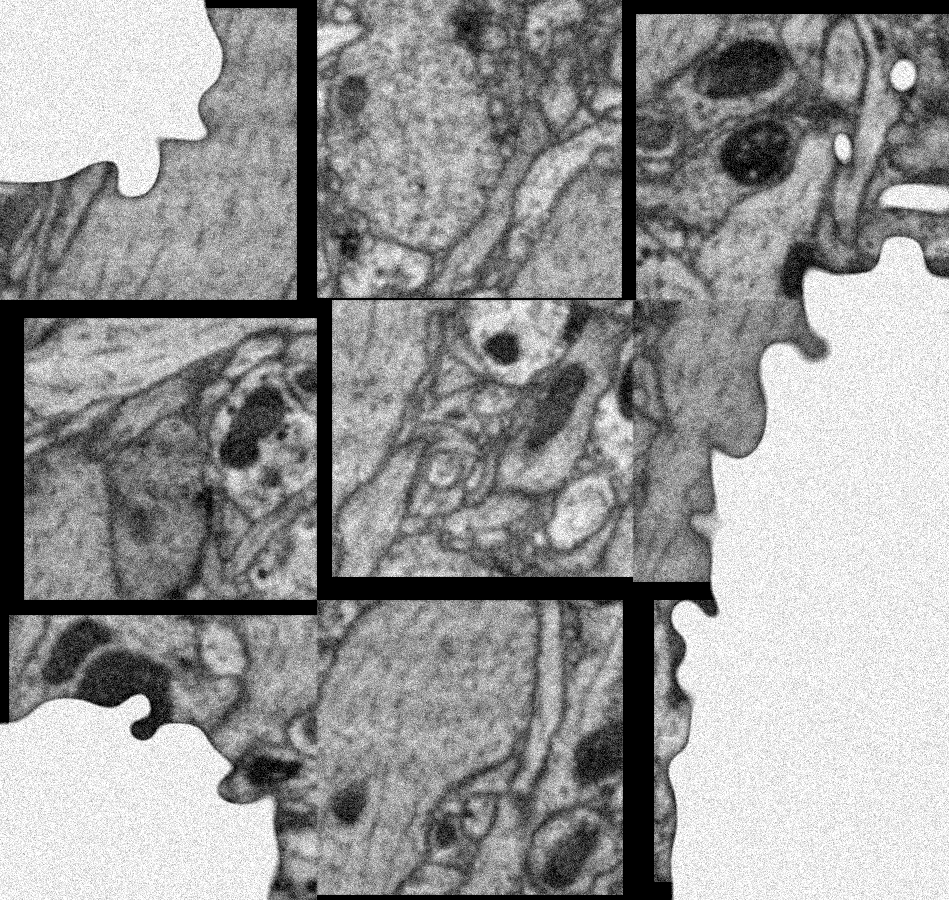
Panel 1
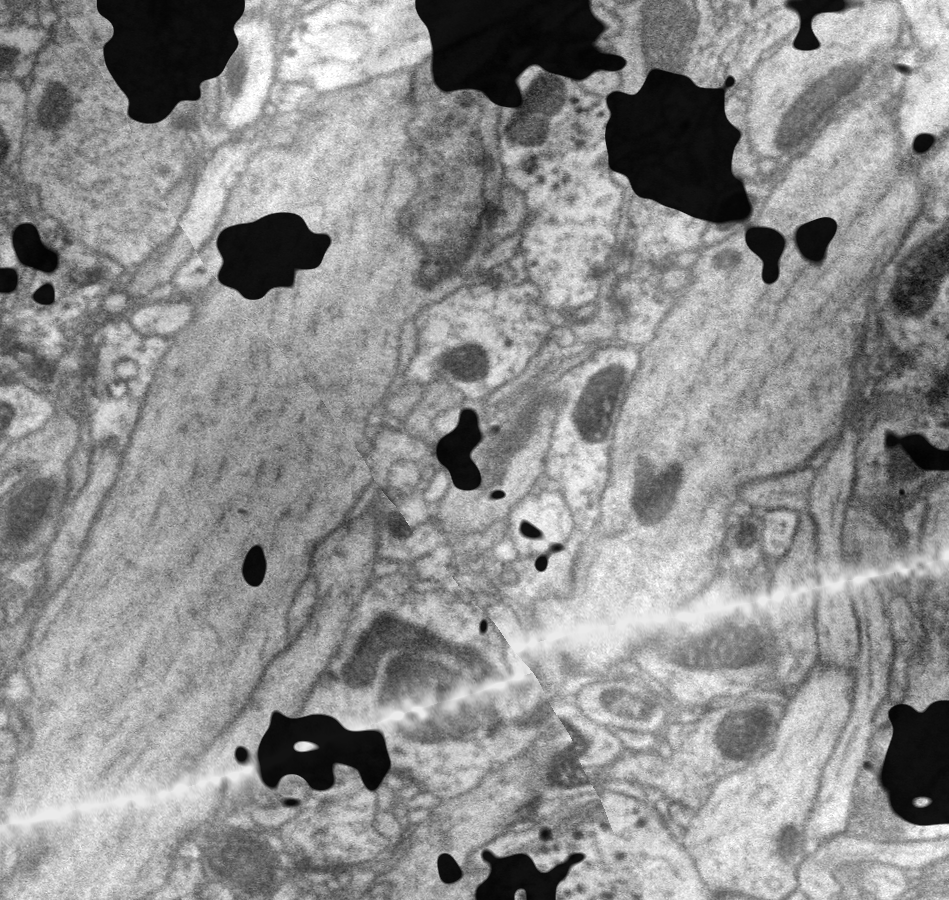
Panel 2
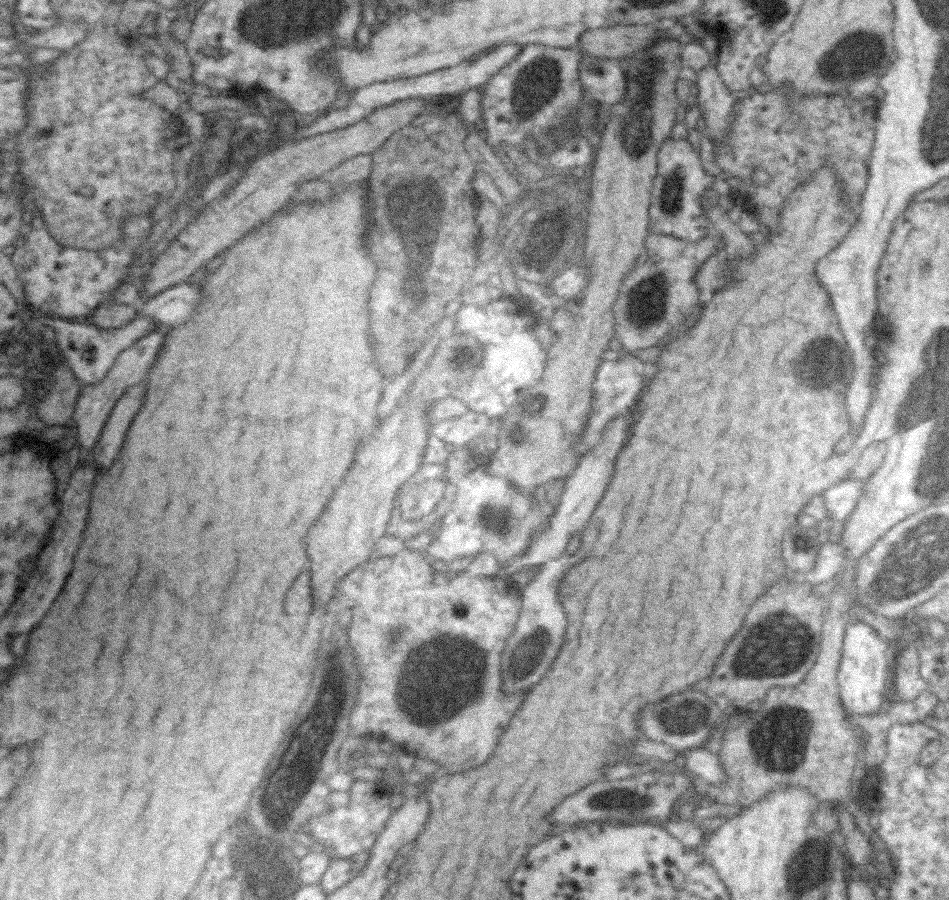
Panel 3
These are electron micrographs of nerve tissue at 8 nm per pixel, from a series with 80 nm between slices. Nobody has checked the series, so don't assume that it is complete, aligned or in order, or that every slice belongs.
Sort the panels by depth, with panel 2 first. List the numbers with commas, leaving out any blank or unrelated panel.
2, 1, 3

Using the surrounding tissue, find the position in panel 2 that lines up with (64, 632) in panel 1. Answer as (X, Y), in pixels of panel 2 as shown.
(364, 629)

